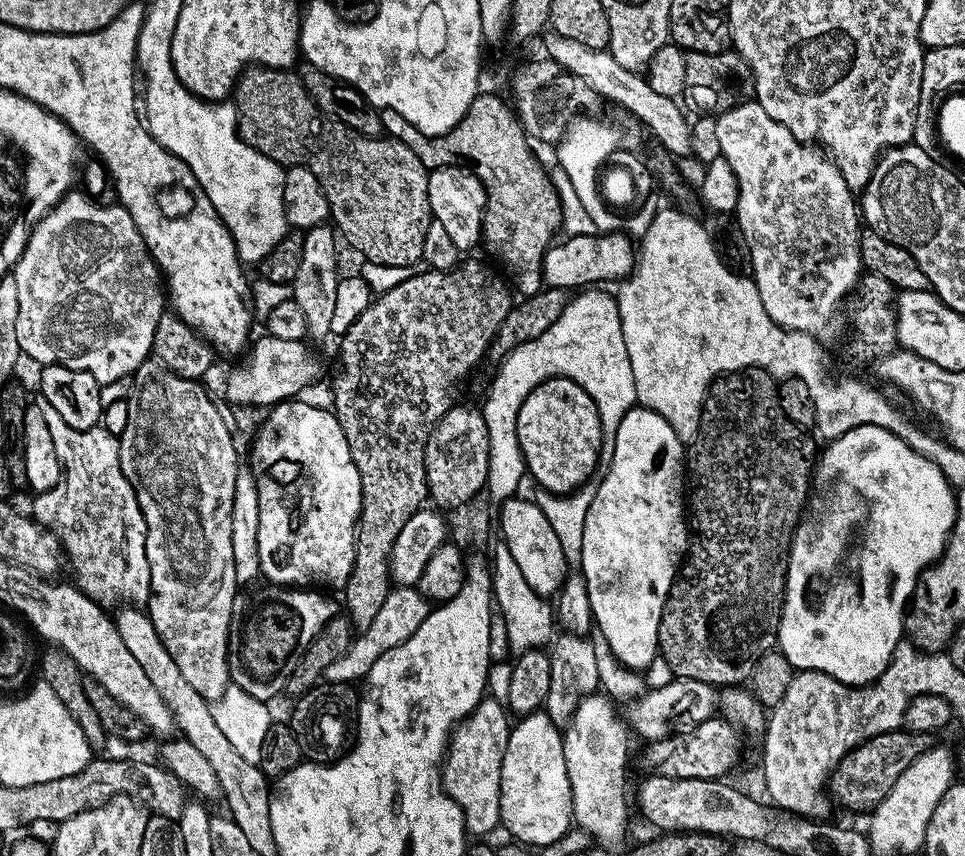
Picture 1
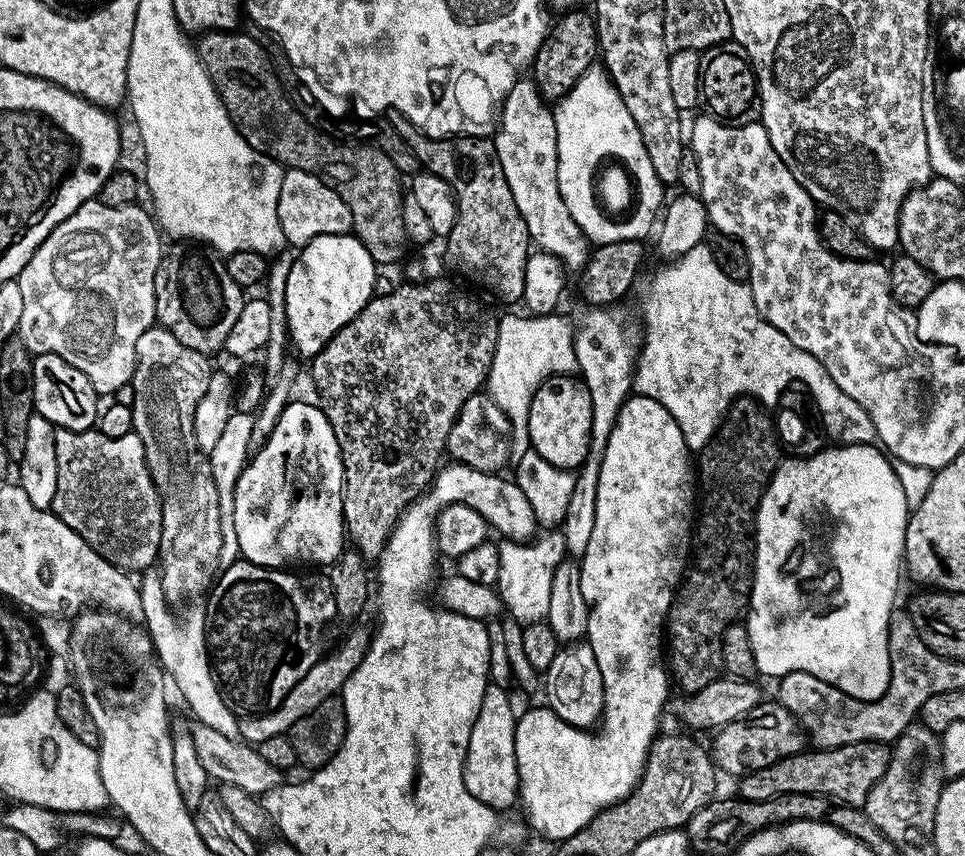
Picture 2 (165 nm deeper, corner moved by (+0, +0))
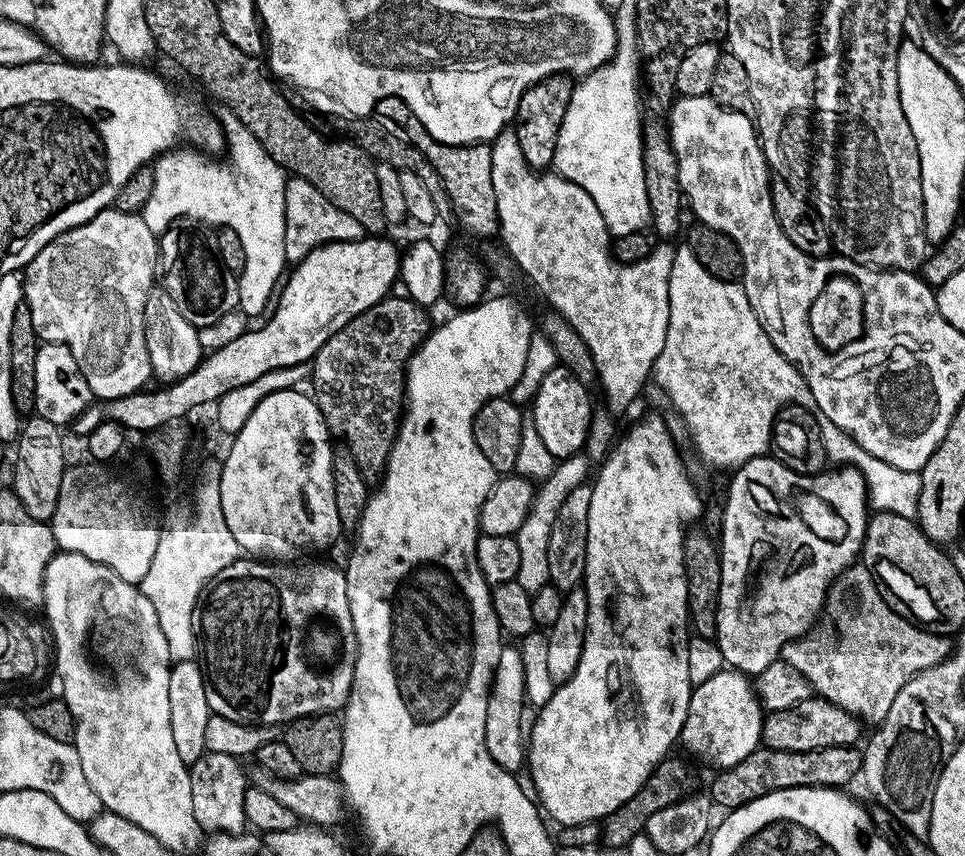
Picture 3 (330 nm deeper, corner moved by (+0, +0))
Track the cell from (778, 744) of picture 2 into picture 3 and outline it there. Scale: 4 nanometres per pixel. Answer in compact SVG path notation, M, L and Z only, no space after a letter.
M813 694L806 702L798 702L798 706L790 706L790 710L770 712L764 718L763 747L774 750L822 750L830 746L853 747L860 736L861 721L851 716L846 710L834 706L834 702L824 700Z

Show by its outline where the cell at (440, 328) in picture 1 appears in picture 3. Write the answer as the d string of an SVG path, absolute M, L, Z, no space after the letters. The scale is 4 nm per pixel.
M387 295L379 300L370 310L358 314L338 334L326 341L310 364L311 395L320 407L324 423L333 437L341 436L343 447L350 450L358 470L365 478L379 477L383 473L388 459L388 451L396 439L398 425L402 419L402 409L406 404L406 365L409 356L419 348L420 343L429 334L427 307L415 304L414 301Z

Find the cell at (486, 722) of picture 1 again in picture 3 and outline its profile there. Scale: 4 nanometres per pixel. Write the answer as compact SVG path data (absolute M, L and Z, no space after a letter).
M501 647L498 654L498 666L492 671L492 687L488 689L486 702L486 750L490 750L490 758L502 766L502 770L513 774L519 773L526 764L526 720L524 724L524 708L526 709L526 678L524 677L523 654L519 647Z

